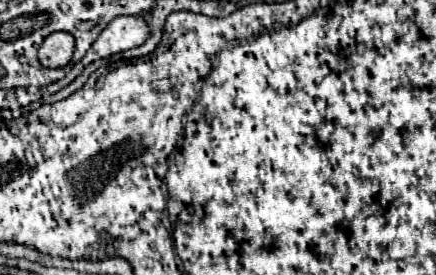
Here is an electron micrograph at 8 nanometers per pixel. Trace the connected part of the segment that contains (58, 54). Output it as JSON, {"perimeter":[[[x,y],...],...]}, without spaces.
{"perimeter":[[[51,33],[39,47],[39,61],[49,69],[65,67],[71,61],[73,51],[75,37],[71,37],[71,33]]]}

